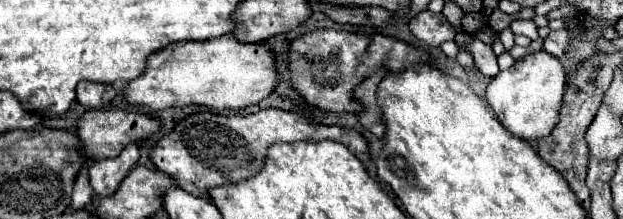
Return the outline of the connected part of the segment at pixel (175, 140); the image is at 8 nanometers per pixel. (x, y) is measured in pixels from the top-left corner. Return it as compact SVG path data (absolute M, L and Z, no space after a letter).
M260 109L250 115L220 115L210 111L198 111L182 121L164 135L154 149L150 151L150 159L158 171L166 173L178 187L198 197L208 199L208 187L238 183L240 179L252 177L264 161L266 147L274 143L294 143L294 141L322 141L332 139L340 141L346 147L352 145L356 155L368 155L368 145L360 135L342 127L314 127L302 115L282 109Z

